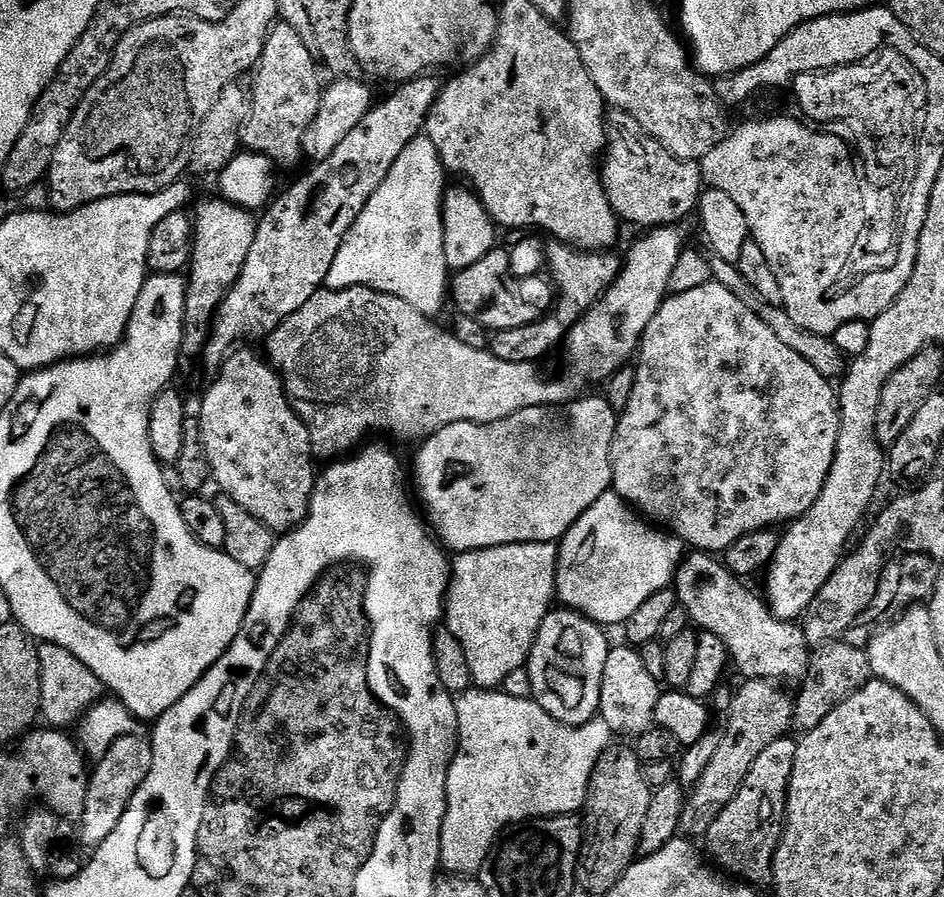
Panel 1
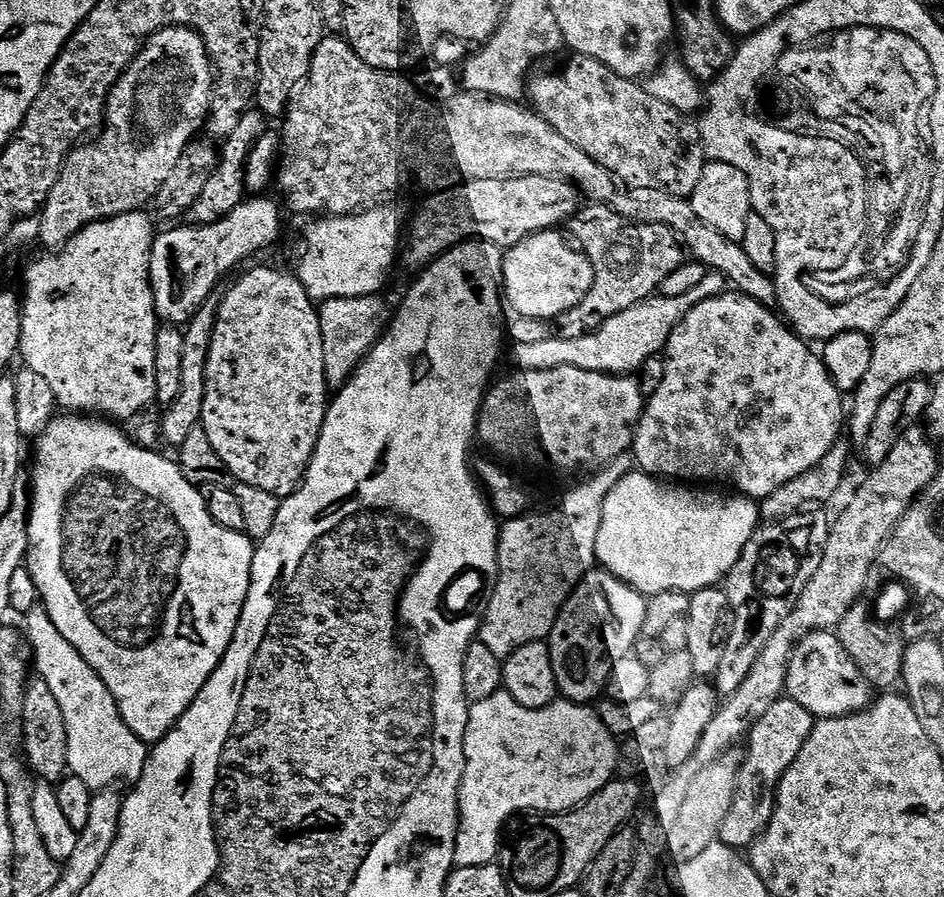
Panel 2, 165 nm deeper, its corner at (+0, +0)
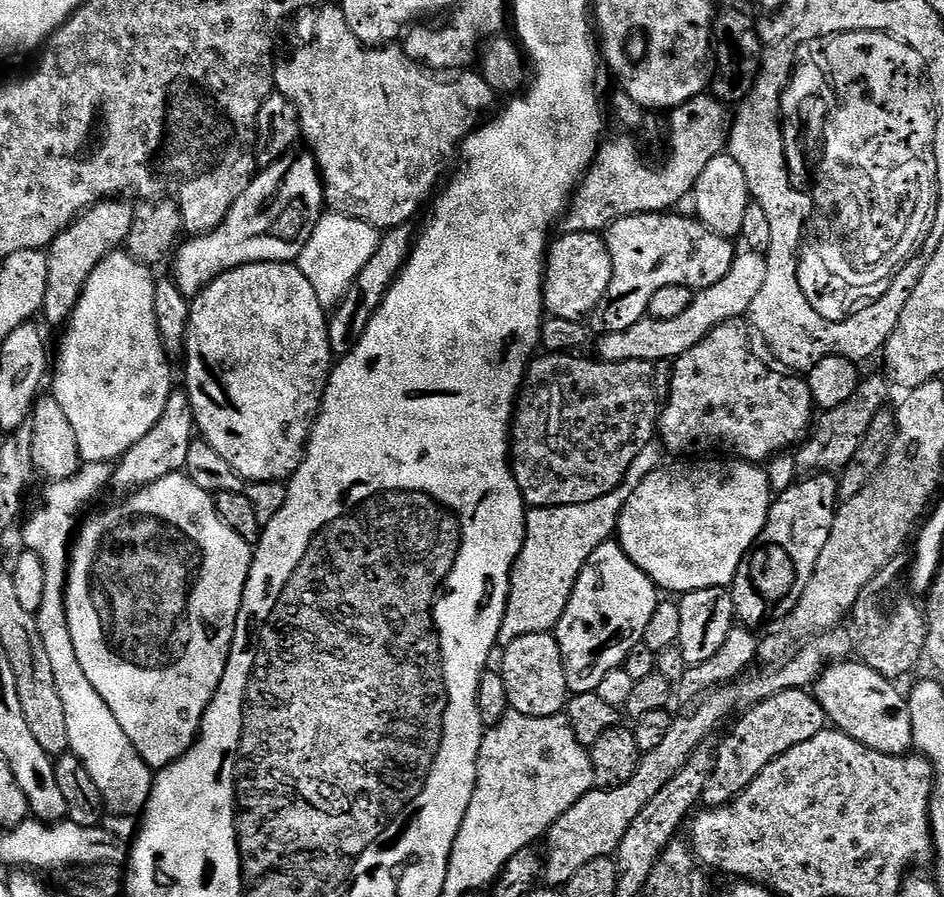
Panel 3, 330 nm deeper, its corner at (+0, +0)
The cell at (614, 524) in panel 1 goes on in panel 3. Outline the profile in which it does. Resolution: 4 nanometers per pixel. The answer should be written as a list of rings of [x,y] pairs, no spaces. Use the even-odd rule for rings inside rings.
[[[692,458],[687,462],[665,463],[655,468],[630,494],[616,524],[615,535],[622,550],[653,580],[657,589],[668,594],[683,594],[703,588],[728,588],[739,564],[752,543],[762,534],[774,493],[772,481],[763,467],[744,460],[728,458],[719,464],[716,458]]]

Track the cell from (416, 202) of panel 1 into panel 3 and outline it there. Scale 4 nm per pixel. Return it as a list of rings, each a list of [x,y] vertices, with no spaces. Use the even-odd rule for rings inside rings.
[[[328,210],[314,226],[314,234],[302,246],[298,267],[306,274],[306,282],[314,286],[314,294],[318,294],[318,302],[326,310],[331,310],[344,299],[353,282],[358,278],[358,270],[370,262],[374,250],[378,246],[381,233],[358,218],[343,216]]]

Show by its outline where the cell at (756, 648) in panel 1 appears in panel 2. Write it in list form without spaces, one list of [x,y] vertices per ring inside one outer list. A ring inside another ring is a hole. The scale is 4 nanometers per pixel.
[[[835,631],[812,632],[792,651],[786,674],[787,699],[798,702],[811,716],[829,720],[861,712],[874,696],[873,685],[860,673]]]

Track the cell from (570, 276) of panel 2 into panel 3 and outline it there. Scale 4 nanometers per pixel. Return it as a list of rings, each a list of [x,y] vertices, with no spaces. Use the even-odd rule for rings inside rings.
[[[564,232],[548,245],[548,254],[544,261],[544,311],[549,317],[557,316],[567,320],[583,321],[584,316],[591,317],[596,305],[608,293],[612,277],[612,259],[608,241],[599,232]]]

